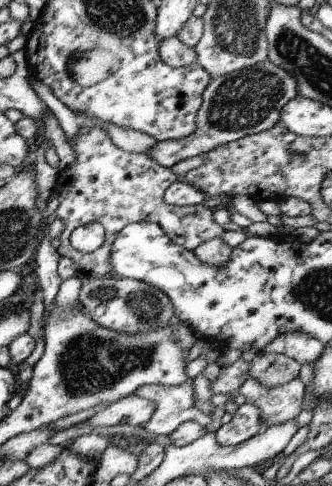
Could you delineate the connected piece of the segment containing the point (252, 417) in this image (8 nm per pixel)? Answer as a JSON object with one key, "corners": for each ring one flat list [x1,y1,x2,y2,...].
{"corners":[[253,403,238,406,235,414,217,423,214,431,220,447,235,446,255,436,261,430,258,408]]}

